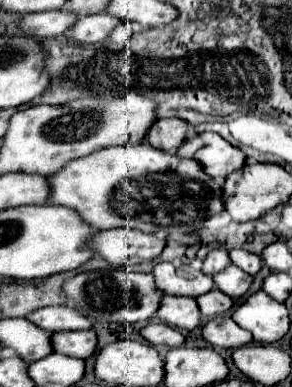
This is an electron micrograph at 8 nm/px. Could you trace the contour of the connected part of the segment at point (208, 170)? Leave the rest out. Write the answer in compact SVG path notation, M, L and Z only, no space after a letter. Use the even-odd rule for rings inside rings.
M215 132L195 134L185 144L181 144L181 150L177 150L175 154L181 158L197 160L203 166L205 174L209 174L211 178L225 178L245 164L245 154Z

